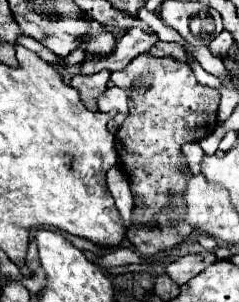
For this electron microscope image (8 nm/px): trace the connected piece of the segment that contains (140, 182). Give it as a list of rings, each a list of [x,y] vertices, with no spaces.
[[[150,53],[138,55],[126,69],[112,73],[110,79],[114,79],[114,85],[124,89],[128,95],[130,115],[126,117],[126,121],[116,133],[116,151],[120,163],[124,165],[122,171],[126,173],[126,177],[130,177],[132,195],[138,195],[142,199],[142,203],[134,205],[132,209],[134,227],[130,227],[128,231],[128,241],[142,257],[156,257],[166,249],[178,247],[192,235],[192,225],[186,221],[186,203],[184,203],[184,193],[188,187],[190,173],[184,173],[188,165],[182,155],[182,145],[188,141],[200,141],[216,129],[220,95],[216,89],[200,85],[186,63],[174,61],[170,57],[154,57]]]

